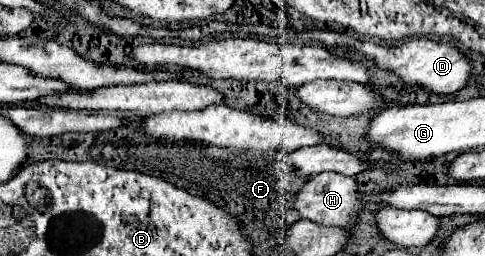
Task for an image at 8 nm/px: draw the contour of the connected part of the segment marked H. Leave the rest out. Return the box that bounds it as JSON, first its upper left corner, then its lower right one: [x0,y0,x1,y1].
[293,173,361,227]

